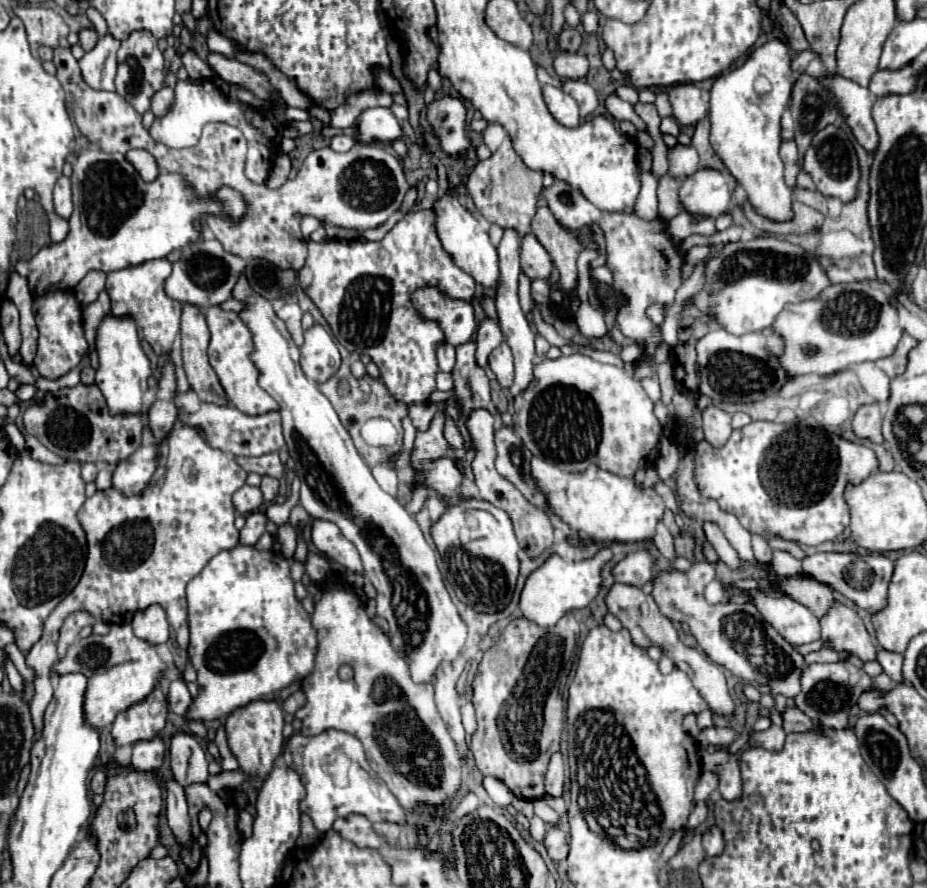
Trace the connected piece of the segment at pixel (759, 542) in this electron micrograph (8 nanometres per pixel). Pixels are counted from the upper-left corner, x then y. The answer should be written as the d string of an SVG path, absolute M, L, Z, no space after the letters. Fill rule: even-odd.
M754 534L752 536L752 548L754 548L754 556L756 556L758 564L764 564L764 566L772 564L772 550L770 550L770 546L768 546L764 536Z

